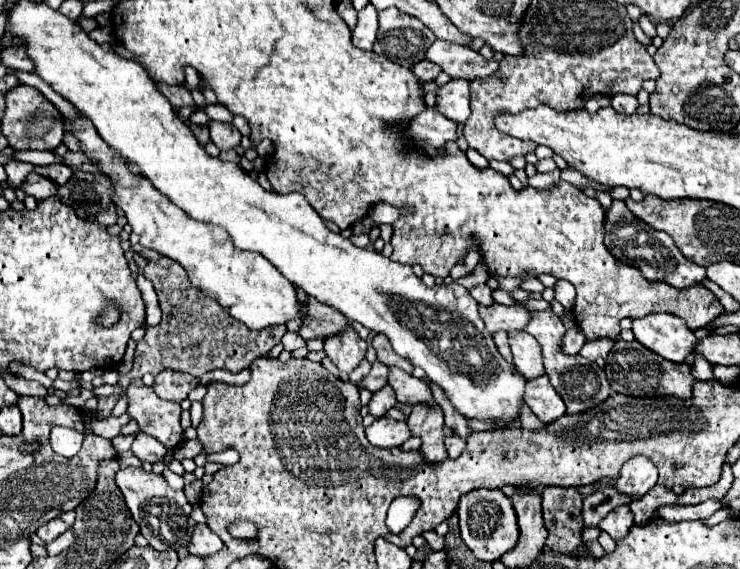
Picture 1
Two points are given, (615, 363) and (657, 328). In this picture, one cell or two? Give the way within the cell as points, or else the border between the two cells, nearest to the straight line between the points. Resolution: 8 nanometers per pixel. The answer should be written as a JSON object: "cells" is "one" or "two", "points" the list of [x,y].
{"cells":"two","points":[[636,340],[642,346],[648,348],[650,352],[654,352],[654,354],[658,354],[658,356],[662,356],[662,358],[677,364]]}

